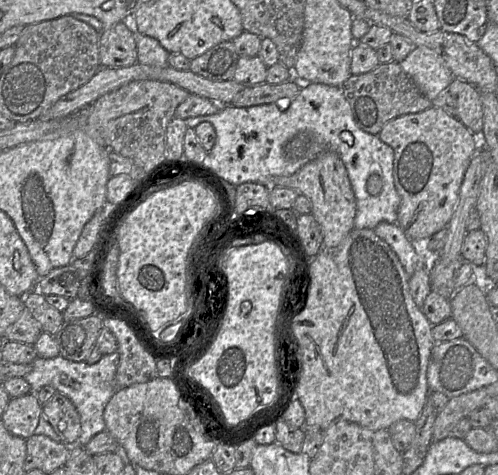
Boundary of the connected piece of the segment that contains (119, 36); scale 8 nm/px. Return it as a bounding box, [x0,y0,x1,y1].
[99,22,138,68]

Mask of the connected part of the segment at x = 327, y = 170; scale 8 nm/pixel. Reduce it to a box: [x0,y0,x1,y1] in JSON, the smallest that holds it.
[263,152,356,248]

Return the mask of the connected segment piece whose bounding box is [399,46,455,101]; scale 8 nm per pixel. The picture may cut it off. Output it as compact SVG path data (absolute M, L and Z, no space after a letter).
M416 46L399 64L430 101L448 91L455 79L442 57L424 46Z

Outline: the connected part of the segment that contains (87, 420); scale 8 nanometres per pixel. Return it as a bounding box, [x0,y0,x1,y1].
[24,352,119,447]

